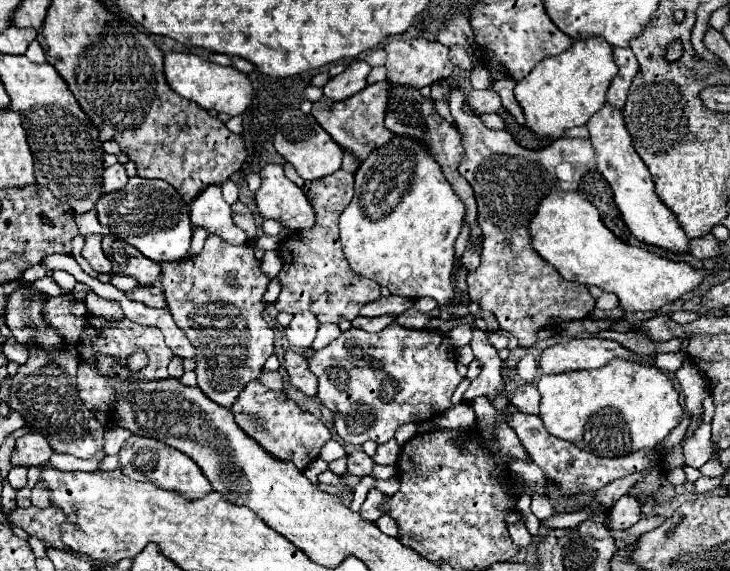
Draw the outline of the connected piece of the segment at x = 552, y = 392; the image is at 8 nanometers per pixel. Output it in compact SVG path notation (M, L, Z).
M612 359L608 361L604 367L600 369L592 369L592 371L570 371L570 373L558 373L558 375L542 375L540 381L538 381L538 391L542 395L542 401L540 401L540 417L544 421L544 427L548 429L548 433L552 433L554 437L558 439L564 439L564 441L570 441L574 443L578 449L582 451L588 451L596 457L622 457L622 455L630 455L630 453L636 453L636 451L642 451L642 449L654 449L680 421L682 421L682 415L684 415L684 409L680 405L680 395L672 383L672 379L668 375L664 375L660 369L656 369L654 365L642 365L642 363L632 363L632 361L622 361L622 359Z

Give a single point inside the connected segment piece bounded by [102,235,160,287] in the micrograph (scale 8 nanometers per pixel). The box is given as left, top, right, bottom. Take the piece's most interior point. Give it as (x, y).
(126, 260)

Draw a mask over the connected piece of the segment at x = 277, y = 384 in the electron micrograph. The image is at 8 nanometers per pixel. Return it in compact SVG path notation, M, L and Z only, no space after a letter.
M262 371L258 381L264 385L264 387L272 387L276 393L284 393L284 383L282 383L282 375L280 371Z

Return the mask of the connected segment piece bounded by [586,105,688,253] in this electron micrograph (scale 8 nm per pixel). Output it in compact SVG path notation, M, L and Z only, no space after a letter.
M604 105L586 123L586 127L590 131L592 147L596 149L598 171L610 183L610 187L614 191L614 201L624 217L624 223L632 231L632 235L636 235L640 241L644 241L648 245L658 245L658 247L674 251L674 253L688 251L688 237L684 235L682 227L678 225L676 215L656 195L652 175L632 147L632 137L628 135L628 131L624 127L622 111L616 111L614 107Z

